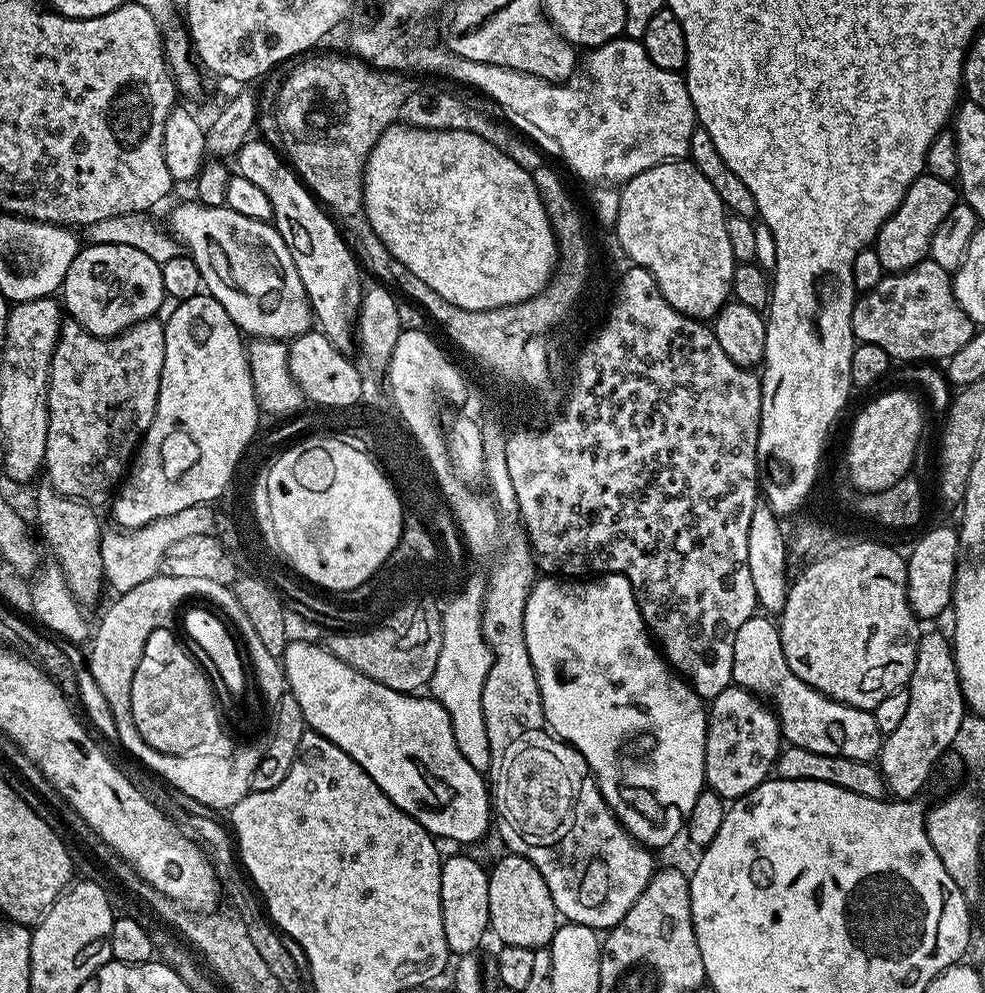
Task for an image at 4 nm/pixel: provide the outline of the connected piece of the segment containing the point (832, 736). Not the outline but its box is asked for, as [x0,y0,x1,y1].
[732,614,882,762]

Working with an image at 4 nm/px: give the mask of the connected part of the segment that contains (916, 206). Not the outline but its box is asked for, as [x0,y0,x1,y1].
[874,174,958,273]

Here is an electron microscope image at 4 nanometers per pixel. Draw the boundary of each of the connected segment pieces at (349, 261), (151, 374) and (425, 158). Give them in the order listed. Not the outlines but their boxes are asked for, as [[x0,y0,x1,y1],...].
[[234,138,362,353],[43,318,165,506],[364,122,558,311]]

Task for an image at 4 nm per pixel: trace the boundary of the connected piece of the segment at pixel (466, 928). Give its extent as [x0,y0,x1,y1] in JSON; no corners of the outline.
[440,856,490,958]

